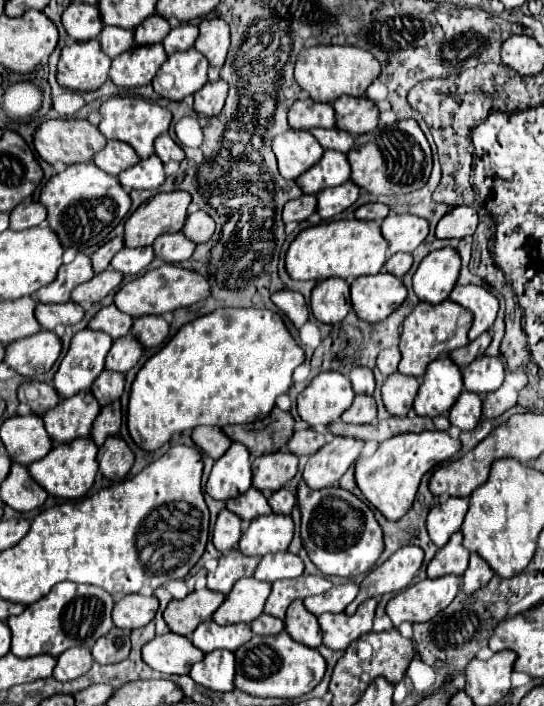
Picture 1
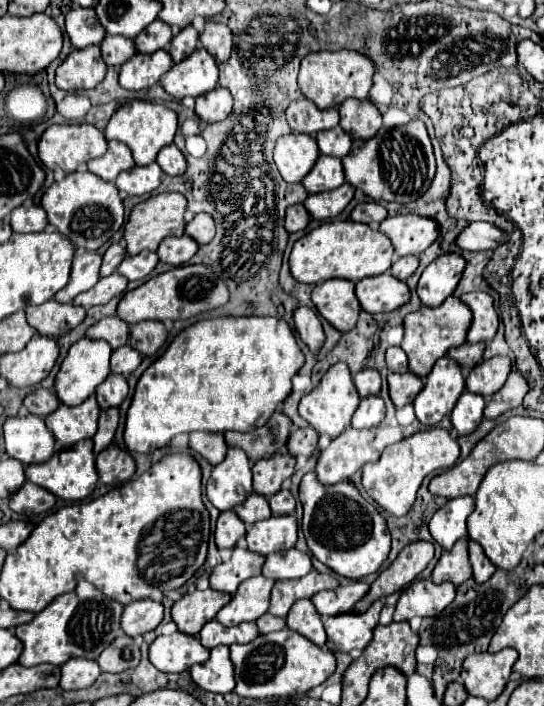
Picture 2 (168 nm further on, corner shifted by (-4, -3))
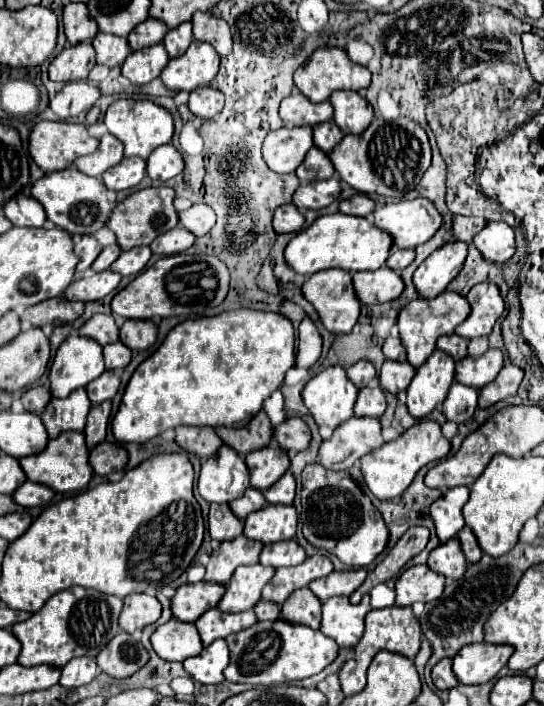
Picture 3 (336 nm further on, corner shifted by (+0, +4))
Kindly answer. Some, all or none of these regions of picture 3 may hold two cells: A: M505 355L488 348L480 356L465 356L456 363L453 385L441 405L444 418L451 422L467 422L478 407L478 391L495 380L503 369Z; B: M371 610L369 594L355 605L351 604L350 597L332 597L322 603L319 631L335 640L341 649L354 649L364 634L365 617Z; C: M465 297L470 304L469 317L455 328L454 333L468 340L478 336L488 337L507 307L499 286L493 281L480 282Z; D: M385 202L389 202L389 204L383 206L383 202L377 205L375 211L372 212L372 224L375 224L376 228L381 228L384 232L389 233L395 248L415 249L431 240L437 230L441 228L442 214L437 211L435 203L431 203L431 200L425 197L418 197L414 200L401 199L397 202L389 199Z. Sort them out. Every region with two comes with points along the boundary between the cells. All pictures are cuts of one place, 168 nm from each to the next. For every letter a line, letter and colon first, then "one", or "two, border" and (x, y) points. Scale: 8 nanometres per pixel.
A: two, border (454, 381), (470, 385), (478, 390)
B: one
C: one
D: one

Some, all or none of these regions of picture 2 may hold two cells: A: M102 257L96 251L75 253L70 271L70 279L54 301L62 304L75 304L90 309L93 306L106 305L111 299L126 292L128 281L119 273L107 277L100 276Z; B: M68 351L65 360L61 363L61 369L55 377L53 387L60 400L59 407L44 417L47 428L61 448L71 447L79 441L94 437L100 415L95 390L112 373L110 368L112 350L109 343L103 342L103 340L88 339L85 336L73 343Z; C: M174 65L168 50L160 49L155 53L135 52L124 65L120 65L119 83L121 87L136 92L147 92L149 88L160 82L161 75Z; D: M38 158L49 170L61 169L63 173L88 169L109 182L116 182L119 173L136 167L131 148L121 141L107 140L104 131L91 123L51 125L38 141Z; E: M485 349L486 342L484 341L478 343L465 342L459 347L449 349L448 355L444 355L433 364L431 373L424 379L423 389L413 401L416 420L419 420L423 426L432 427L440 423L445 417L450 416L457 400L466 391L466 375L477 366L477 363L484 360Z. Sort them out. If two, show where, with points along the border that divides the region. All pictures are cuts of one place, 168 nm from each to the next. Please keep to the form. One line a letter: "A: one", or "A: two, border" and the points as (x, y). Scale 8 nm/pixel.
A: two, border (100, 276), (92, 286), (79, 292), (72, 299), (73, 303)
B: two, border (94, 394), (88, 395), (79, 404), (60, 404)
C: one
D: two, border (108, 140), (105, 152), (101, 156), (93, 158), (85, 166), (86, 168)
E: two, border (447, 356), (450, 356), (458, 364), (465, 376)

